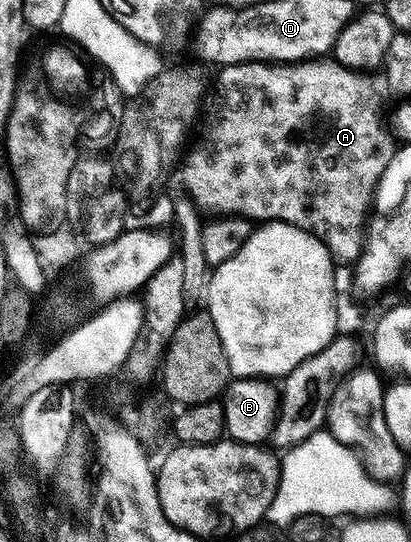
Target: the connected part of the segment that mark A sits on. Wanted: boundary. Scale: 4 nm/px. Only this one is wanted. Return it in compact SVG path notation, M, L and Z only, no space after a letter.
M267 62L224 65L218 71L213 113L179 173L184 191L202 213L244 216L252 222L278 220L322 240L334 261L356 262L365 250L367 217L377 184L394 154L395 140L381 126L376 110L365 104L366 77L336 62L321 63L325 62L285 67Z

